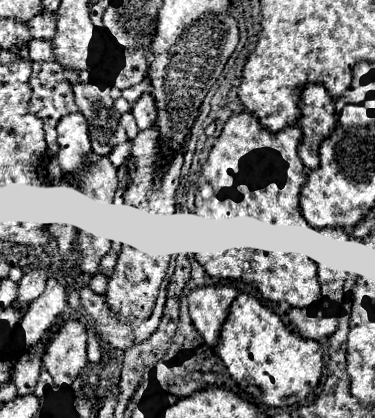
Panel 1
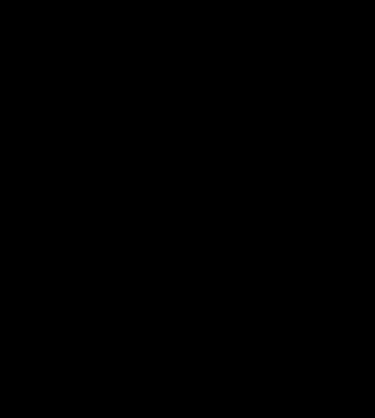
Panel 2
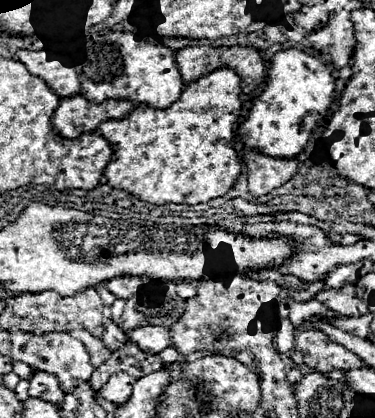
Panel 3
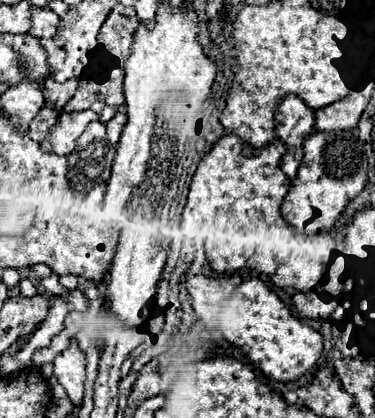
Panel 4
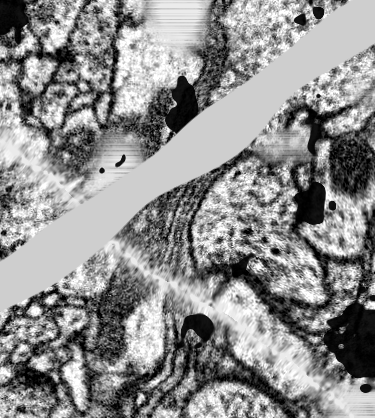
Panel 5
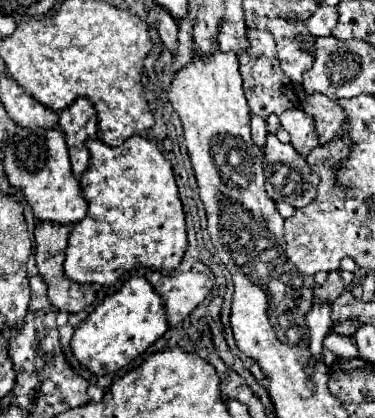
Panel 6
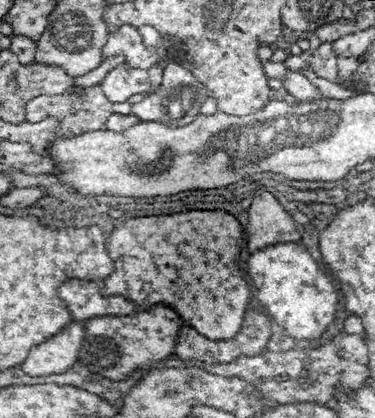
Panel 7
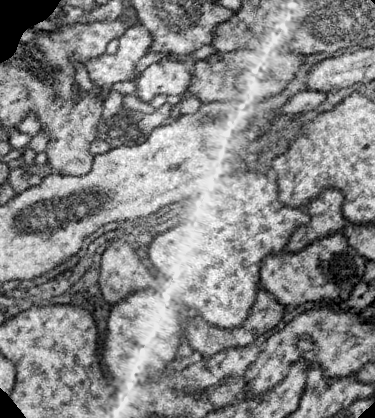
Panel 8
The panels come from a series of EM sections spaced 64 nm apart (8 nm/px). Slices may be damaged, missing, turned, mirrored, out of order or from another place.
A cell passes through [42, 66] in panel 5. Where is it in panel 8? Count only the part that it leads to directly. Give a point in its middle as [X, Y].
[105, 72]

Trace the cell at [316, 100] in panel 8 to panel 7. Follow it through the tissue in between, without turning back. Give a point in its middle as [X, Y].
[18, 198]

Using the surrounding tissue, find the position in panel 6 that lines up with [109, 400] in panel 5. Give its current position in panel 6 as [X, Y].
[284, 376]

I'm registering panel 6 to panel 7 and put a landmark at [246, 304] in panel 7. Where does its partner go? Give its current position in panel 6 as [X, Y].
[102, 282]

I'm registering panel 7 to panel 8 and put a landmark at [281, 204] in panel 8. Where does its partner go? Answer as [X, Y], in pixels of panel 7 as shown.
[114, 263]

